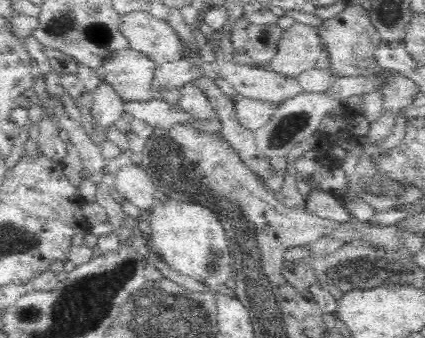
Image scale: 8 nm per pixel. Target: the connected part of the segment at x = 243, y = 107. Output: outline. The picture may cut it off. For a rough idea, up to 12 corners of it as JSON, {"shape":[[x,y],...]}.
{"shape":[[240,96],[234,102],[239,123],[263,127],[279,105]]}

